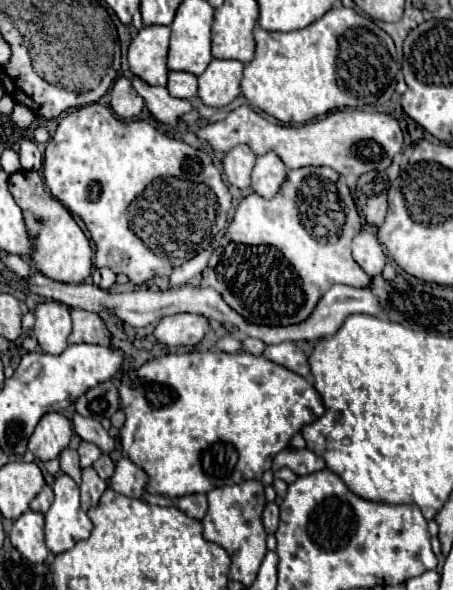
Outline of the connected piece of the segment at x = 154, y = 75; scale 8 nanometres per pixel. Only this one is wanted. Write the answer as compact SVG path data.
M143 27L129 45L129 69L149 85L167 85L167 47L169 27Z

